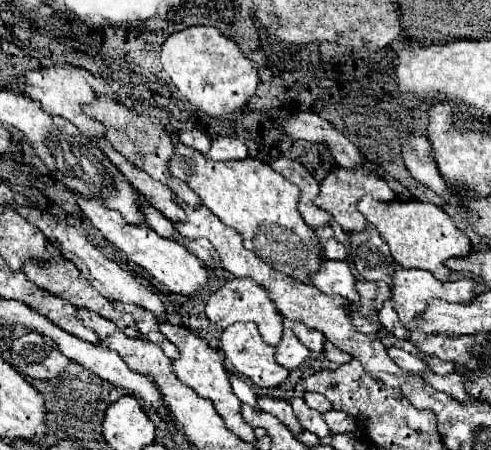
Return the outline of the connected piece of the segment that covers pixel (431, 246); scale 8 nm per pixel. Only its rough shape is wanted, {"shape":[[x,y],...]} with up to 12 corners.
{"shape":[[379,202],[357,210],[403,268],[449,280],[443,264],[471,252],[437,206]]}

